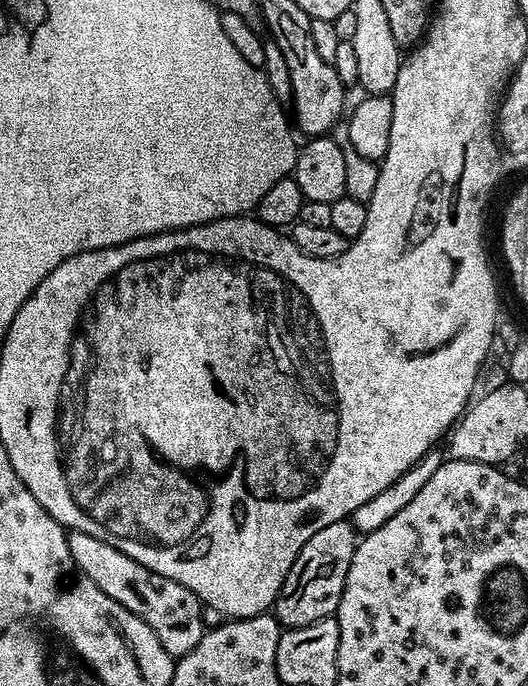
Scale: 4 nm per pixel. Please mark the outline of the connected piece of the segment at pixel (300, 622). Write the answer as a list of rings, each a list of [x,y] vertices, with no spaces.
[[[339,520],[330,522],[330,526],[322,526],[322,530],[298,550],[298,558],[294,558],[294,566],[290,566],[290,574],[286,574],[286,582],[282,582],[274,605],[274,615],[284,628],[310,626],[310,622],[335,616],[338,602],[342,602],[346,574],[357,543],[356,529],[348,520]]]

